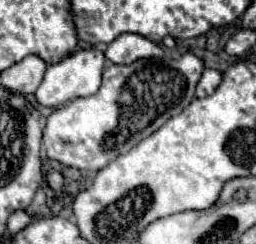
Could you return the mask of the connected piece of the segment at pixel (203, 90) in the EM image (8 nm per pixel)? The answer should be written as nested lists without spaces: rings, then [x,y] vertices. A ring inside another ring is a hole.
[[[204,69],[202,79],[198,81],[198,87],[196,87],[196,97],[212,95],[216,91],[216,87],[220,85],[220,81],[222,81],[222,73],[220,71],[216,71],[216,69]]]

